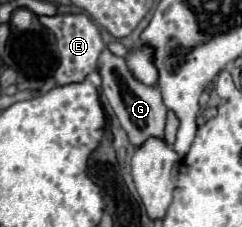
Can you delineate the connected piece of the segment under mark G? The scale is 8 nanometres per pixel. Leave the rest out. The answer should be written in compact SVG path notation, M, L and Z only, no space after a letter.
M108 49L102 51L100 63L98 63L100 75L102 75L102 93L106 95L110 107L114 109L122 129L128 133L128 139L134 147L144 145L150 137L162 137L164 139L164 127L166 127L166 105L162 101L162 95L158 87L142 85L132 77L132 73L126 67L124 57L112 55Z

